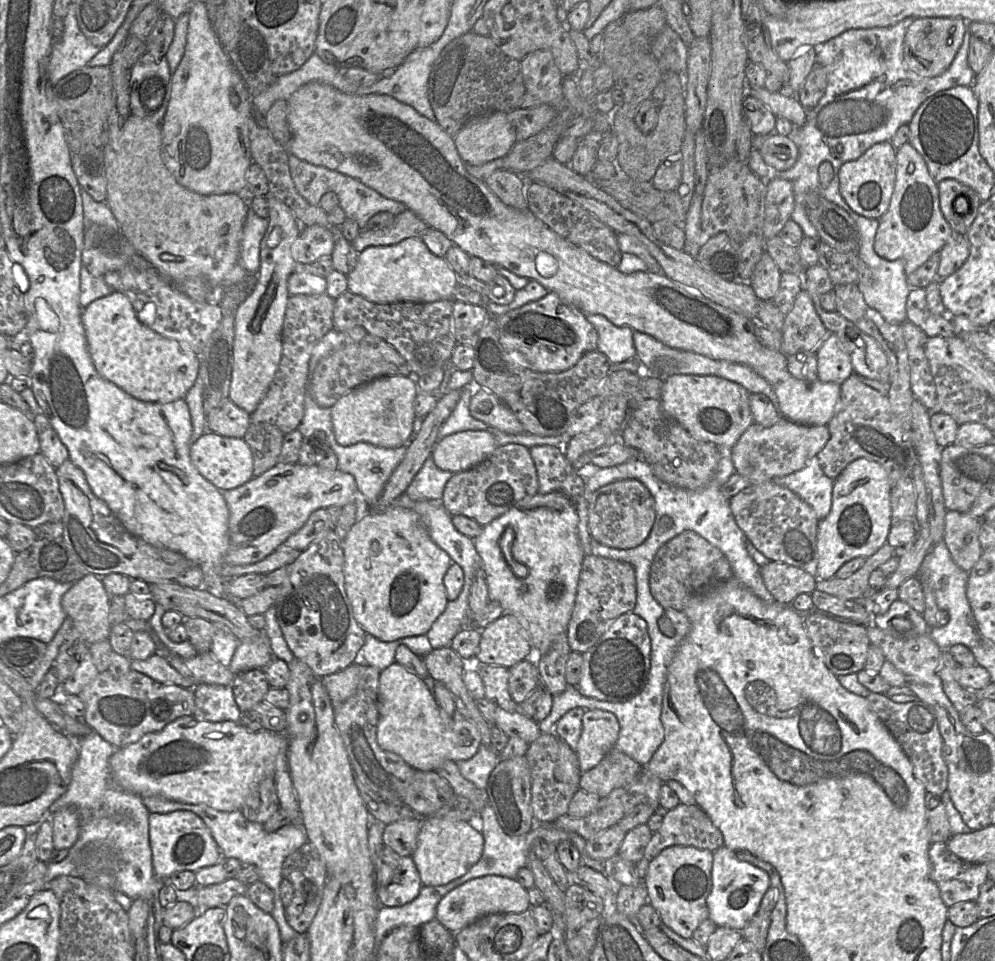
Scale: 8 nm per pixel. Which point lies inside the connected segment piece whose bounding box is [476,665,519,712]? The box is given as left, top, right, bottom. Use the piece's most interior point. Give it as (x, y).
(495, 678)

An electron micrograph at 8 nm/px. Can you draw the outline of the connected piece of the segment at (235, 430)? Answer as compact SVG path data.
M230 399L207 415L207 429L220 436L244 438L250 424L250 414Z

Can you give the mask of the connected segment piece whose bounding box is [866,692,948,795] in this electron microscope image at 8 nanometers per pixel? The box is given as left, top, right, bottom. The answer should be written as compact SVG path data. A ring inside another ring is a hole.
M872 692L866 699L871 710L879 717L908 757L914 778L923 784L927 792L941 795L947 788L948 770L942 757L942 738L934 708L920 699L897 703L885 694Z

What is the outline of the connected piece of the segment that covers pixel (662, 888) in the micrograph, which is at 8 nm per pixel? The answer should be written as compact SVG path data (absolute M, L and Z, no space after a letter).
M670 846L663 849L652 859L646 875L642 879L647 888L647 901L659 913L661 922L685 939L691 938L699 924L708 919L706 899L712 888L712 865L713 853L711 850L700 849L694 846Z

